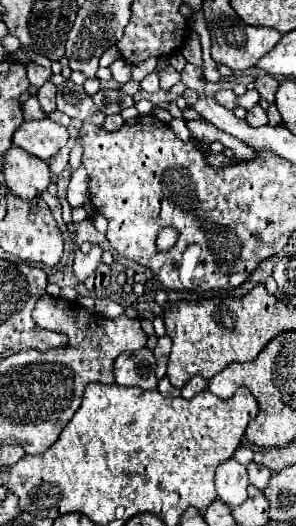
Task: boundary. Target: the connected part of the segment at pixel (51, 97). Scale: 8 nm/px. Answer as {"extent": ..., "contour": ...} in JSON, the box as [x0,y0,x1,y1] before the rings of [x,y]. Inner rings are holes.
{"extent":[36,82,56,114],"contour":[[[46,82],[46,84],[38,90],[36,98],[38,98],[44,114],[50,114],[50,112],[56,110],[56,86],[54,86],[52,82]]]}

